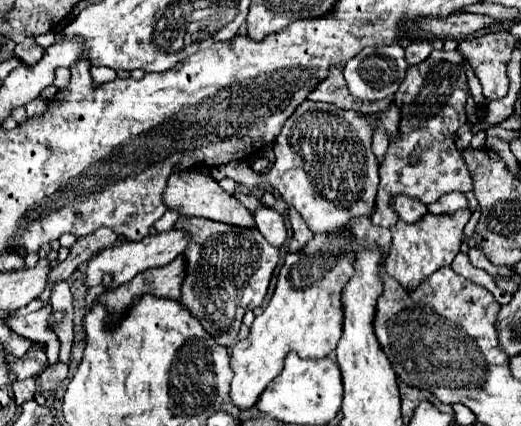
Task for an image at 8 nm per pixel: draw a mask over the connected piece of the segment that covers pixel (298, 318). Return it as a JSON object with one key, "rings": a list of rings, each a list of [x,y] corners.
{"rings":[[[365,217],[353,221],[351,233],[341,233],[341,237],[315,235],[305,249],[285,257],[271,301],[265,311],[255,317],[249,337],[237,341],[231,351],[231,369],[235,371],[235,377],[229,395],[239,409],[251,409],[257,405],[265,387],[281,373],[283,357],[289,351],[309,359],[323,359],[335,351],[343,329],[339,295],[345,281],[353,275],[353,265],[349,261],[349,235],[353,235],[359,245],[379,245],[385,259],[391,233],[389,229],[375,227],[371,219]]]}

